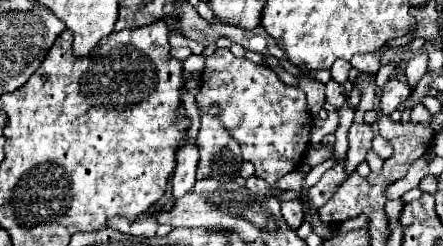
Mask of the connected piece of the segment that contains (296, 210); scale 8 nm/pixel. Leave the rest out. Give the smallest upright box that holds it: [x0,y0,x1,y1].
[282,200,304,230]

